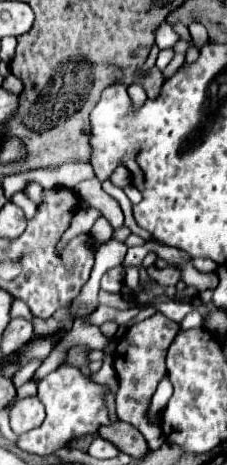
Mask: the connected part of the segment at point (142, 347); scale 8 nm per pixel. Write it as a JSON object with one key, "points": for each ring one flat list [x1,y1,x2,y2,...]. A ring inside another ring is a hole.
{"points":[[156,313,148,319,144,319,142,323,130,327,122,339,118,341,116,349,114,349,114,369,118,375,118,391,116,391,116,415,120,421,126,421,130,425,134,425,146,439,150,449,158,449,164,441,160,441,162,431,158,425,152,425,146,419,146,411,150,405,150,399,160,383,160,379,166,375,166,365,164,365,164,357,166,351,170,347,170,343,174,341,174,337,178,335,180,325,166,319,164,315]]}

